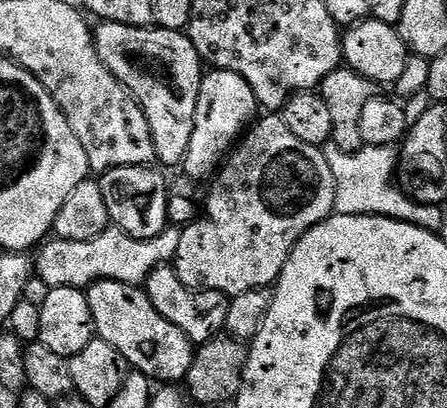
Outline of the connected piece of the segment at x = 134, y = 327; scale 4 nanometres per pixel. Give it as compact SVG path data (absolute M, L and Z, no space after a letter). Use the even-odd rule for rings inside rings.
M103 278L89 287L90 305L94 307L97 333L122 353L123 359L137 373L162 384L178 384L192 368L195 343L189 335L164 317L149 293L141 285Z

